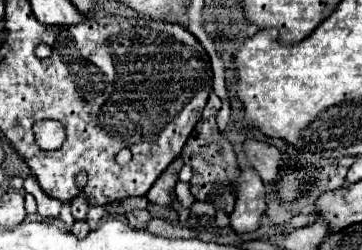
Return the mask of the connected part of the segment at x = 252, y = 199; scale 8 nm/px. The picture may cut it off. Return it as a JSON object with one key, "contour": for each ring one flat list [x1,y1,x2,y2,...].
{"contour":[[253,168,241,170,237,186,237,204,229,216,229,226,237,234,255,232,261,226,261,216,265,212,265,184]]}

